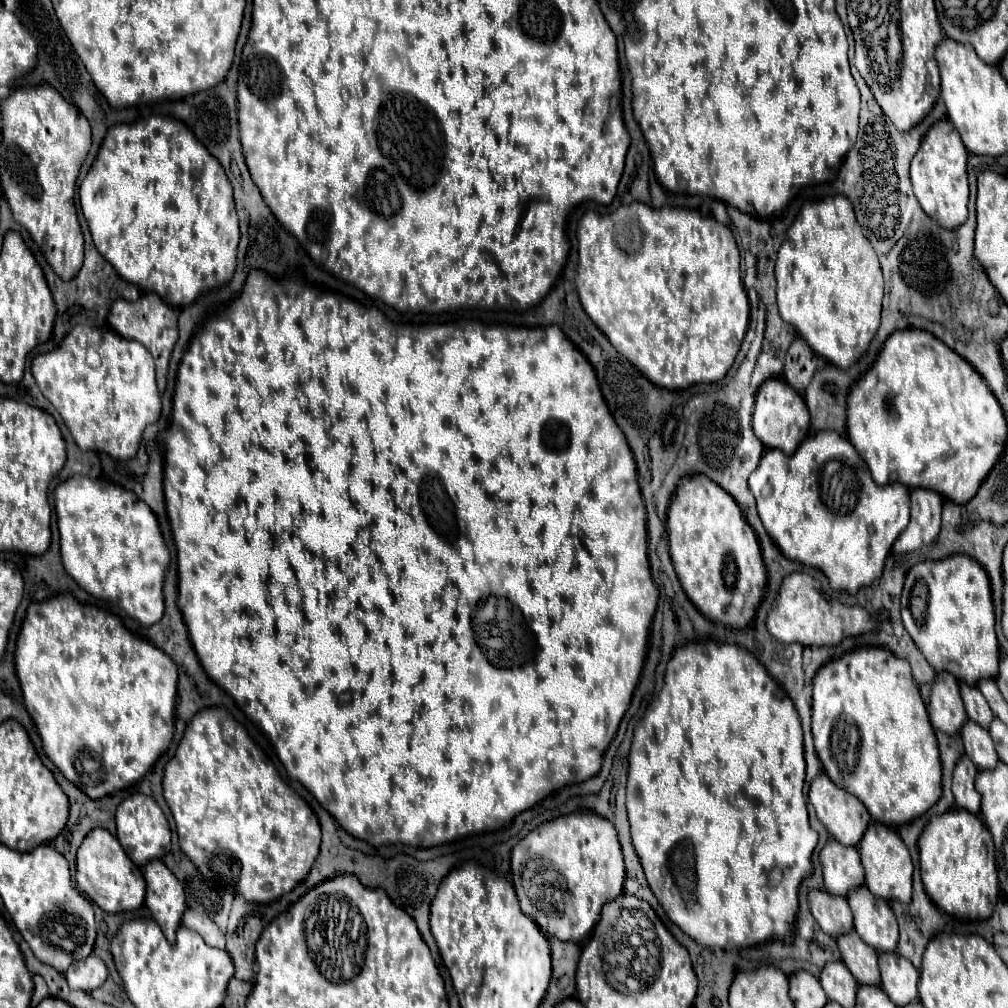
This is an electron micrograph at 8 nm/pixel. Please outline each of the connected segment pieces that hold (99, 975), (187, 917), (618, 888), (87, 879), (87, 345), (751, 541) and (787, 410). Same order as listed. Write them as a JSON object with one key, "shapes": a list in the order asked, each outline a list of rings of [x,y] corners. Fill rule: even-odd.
{"shapes":[[[[89,955],[83,961],[71,963],[71,967],[65,973],[65,979],[71,989],[81,989],[91,993],[93,989],[99,989],[107,979],[107,967],[97,955]]],[[[187,909],[183,913],[183,921],[181,923],[185,927],[197,931],[205,939],[207,945],[217,947],[217,949],[225,949],[225,937],[223,937],[223,933],[219,931],[219,927],[209,917],[205,917],[205,915],[201,915],[201,913],[193,911],[193,909]]],[[[575,811],[571,815],[545,821],[513,847],[511,879],[521,903],[521,911],[531,917],[545,935],[559,941],[583,943],[595,927],[595,921],[599,921],[603,905],[623,893],[625,865],[615,827],[591,811]]],[[[93,829],[83,839],[83,845],[77,853],[77,871],[75,881],[79,889],[91,897],[105,913],[119,913],[119,911],[133,911],[143,903],[143,875],[137,865],[125,855],[123,847],[119,845],[117,837],[111,835],[107,829]]],[[[77,325],[59,347],[37,355],[31,371],[41,393],[59,411],[75,443],[85,451],[105,451],[115,459],[131,459],[139,449],[143,429],[161,415],[151,355],[139,341],[127,341],[111,329]]],[[[685,475],[675,489],[667,511],[667,539],[675,573],[691,603],[715,623],[723,623],[733,629],[747,627],[753,621],[763,597],[767,575],[759,541],[753,529],[747,525],[741,509],[735,505],[735,499],[705,475]]],[[[773,377],[773,379],[767,379],[759,387],[755,411],[753,411],[753,431],[765,443],[765,447],[781,449],[783,453],[791,455],[809,433],[809,423],[811,423],[811,417],[809,417],[809,409],[803,397],[795,393],[795,389],[787,385],[787,381]]]]}

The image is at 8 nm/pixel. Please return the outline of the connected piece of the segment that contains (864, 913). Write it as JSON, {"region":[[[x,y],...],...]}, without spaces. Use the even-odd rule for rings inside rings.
{"region":[[[859,885],[847,893],[847,903],[855,917],[855,931],[873,949],[895,951],[899,943],[899,925],[887,901],[871,897],[865,885]]]}

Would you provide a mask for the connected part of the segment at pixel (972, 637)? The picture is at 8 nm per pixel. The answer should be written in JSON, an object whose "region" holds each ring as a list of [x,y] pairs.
{"region":[[[949,555],[939,561],[913,565],[905,577],[901,615],[905,629],[935,671],[947,671],[967,685],[977,685],[979,679],[993,677],[995,669],[999,669],[999,643],[995,635],[995,613],[991,603],[989,577],[987,571],[973,557]]]}

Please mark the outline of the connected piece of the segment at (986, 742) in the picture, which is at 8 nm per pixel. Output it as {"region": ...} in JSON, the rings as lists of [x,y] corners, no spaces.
{"region":[[[967,721],[961,729],[961,737],[965,743],[965,753],[979,765],[979,769],[993,769],[999,761],[989,731],[977,725],[975,721]]]}

